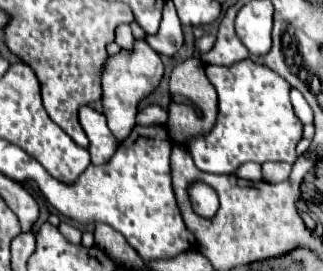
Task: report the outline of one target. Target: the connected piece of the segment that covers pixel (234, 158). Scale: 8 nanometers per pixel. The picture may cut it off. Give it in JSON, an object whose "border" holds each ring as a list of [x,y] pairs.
{"border":[[[243,59],[229,67],[207,65],[205,73],[219,97],[219,115],[211,133],[189,141],[187,149],[199,169],[219,175],[235,175],[235,171],[247,163],[287,161],[295,163],[295,145],[301,139],[303,125],[295,117],[289,91],[291,85],[267,65]]]}

